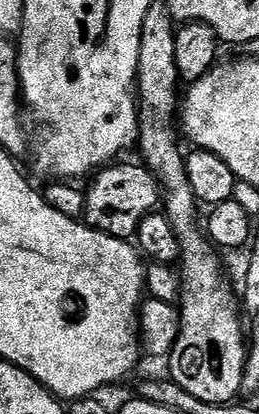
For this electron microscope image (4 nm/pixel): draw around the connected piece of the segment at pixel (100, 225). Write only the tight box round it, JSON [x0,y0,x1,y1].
[84,163,164,239]

